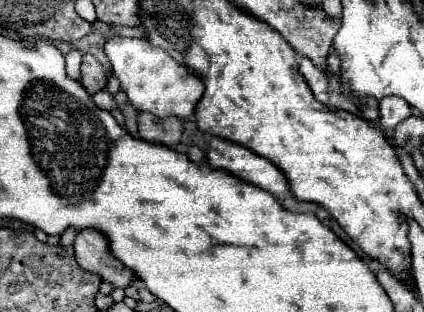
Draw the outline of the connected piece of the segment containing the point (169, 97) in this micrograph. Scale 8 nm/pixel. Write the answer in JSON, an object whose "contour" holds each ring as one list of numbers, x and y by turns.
{"contour":[[112,37,104,45,104,53,112,65,112,73,120,79,120,89,138,111,148,111,160,119,170,115,186,119,194,113,194,107,204,93,204,83,190,69,176,63,164,49,148,45,146,39]]}

